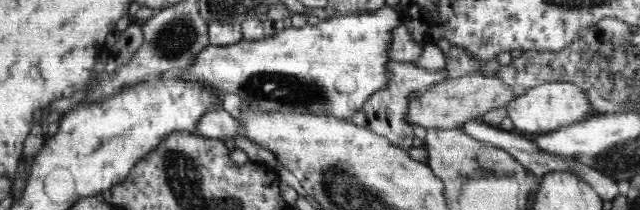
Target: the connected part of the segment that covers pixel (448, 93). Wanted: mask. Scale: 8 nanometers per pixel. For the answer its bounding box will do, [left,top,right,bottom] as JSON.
[403,75,515,129]

